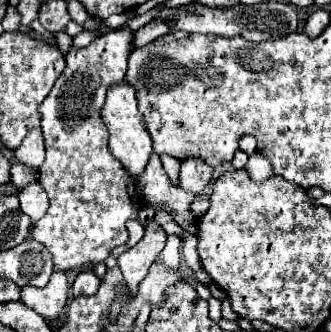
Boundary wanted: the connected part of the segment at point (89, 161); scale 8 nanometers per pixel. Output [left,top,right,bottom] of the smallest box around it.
[31,31,141,271]

